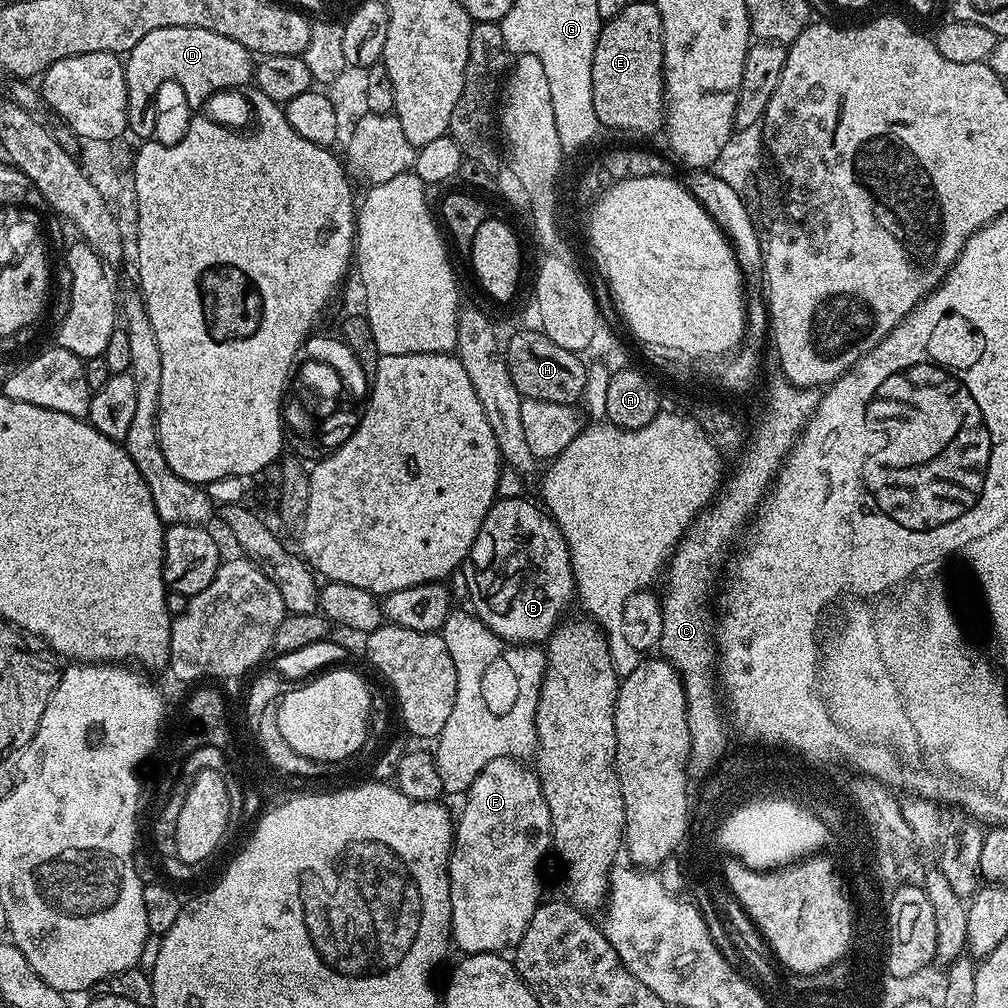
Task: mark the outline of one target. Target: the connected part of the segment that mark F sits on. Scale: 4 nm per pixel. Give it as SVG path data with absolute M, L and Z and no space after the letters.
M507 756L506 758L494 758L494 762L488 762L482 772L478 774L478 778L474 778L474 782L469 786L466 793L468 801L464 804L464 809L461 810L460 816L458 812L458 819L454 824L454 847L452 849L452 856L448 860L448 877L450 878L450 910L452 911L452 930L450 933L450 940L453 945L456 944L461 948L461 953L471 954L473 952L499 952L503 953L505 950L511 949L522 938L522 934L526 934L526 926L530 926L530 918L534 918L534 910L542 902L542 895L540 896L540 863L544 860L544 855L550 852L552 848L552 823L550 822L550 806L546 806L546 798L542 794L542 786L540 779L537 778L535 771L531 767L528 768L527 763L521 762L519 759Z

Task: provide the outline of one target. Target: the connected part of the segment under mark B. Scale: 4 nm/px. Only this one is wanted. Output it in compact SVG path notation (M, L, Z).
M509 496L507 498L497 499L491 510L486 514L482 526L478 530L478 538L474 538L474 546L468 552L466 569L468 568L468 596L472 599L470 605L471 611L477 620L480 620L494 634L498 634L503 640L514 644L523 644L525 646L536 646L541 642L547 641L548 637L556 631L558 625L565 619L564 611L568 608L568 603L574 600L576 590L576 579L572 576L572 563L570 562L570 550L568 543L560 528L556 525L555 520L548 515L547 511L539 503L531 504L530 501L524 500L520 496Z

